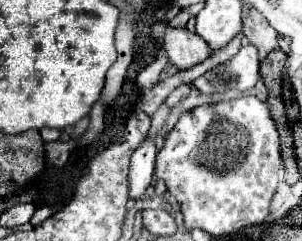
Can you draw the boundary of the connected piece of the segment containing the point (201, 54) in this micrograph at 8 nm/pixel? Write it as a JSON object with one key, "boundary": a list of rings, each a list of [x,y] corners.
{"boundary":[[[168,29],[164,41],[170,63],[178,69],[190,69],[212,55],[210,45],[206,45],[198,33],[190,33],[188,29]]]}

